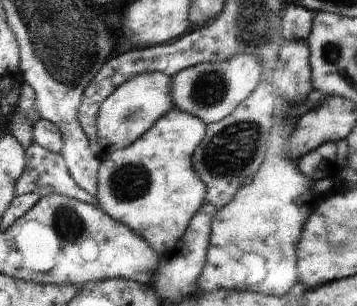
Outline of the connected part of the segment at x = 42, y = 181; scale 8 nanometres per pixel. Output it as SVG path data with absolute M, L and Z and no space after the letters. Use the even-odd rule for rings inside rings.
M34 143L27 149L27 172L19 181L17 195L39 193L44 196L60 194L100 206L100 198L88 193L74 179L69 163L62 153Z

